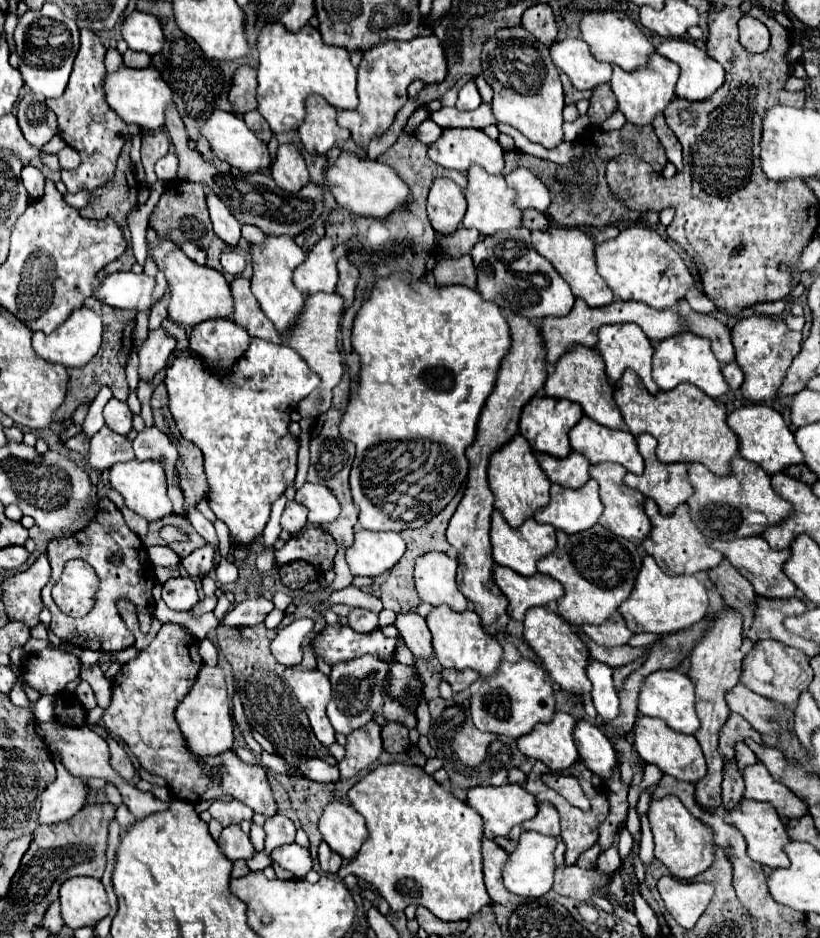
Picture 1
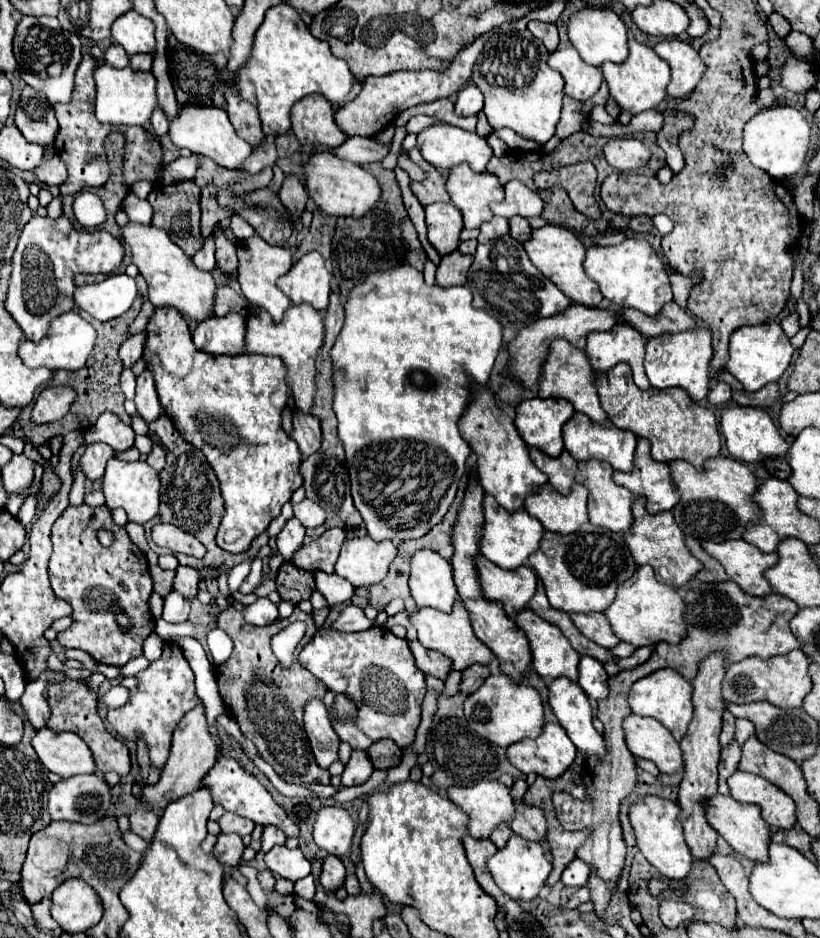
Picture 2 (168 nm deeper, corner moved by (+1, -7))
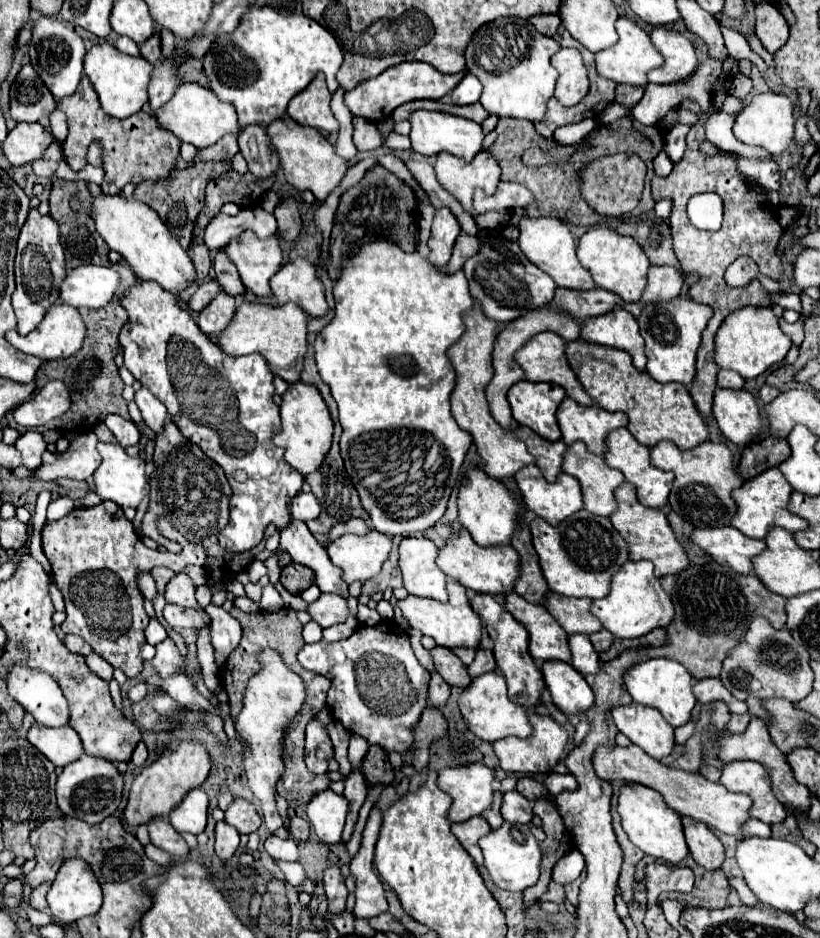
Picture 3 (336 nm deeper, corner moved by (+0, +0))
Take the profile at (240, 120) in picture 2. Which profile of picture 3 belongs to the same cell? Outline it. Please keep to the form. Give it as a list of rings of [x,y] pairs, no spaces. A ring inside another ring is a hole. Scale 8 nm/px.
[[[247,125],[239,135],[239,149],[255,177],[265,179],[279,169],[277,151],[273,149],[263,125]]]

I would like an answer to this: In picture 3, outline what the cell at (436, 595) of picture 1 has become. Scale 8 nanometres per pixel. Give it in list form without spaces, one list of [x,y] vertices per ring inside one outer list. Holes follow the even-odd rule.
[[[407,537],[399,545],[399,567],[403,585],[411,595],[447,601],[447,577],[437,567],[439,547],[425,537]]]

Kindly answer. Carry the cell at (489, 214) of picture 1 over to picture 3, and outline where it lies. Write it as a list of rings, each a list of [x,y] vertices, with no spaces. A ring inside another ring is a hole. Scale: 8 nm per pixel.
[[[481,151],[479,155],[475,155],[475,159],[471,163],[465,163],[461,157],[455,157],[451,153],[439,153],[437,155],[437,163],[435,163],[435,173],[439,183],[463,205],[465,211],[473,213],[473,193],[475,189],[483,189],[487,195],[495,193],[499,181],[501,181],[501,169],[499,163],[495,161],[495,157],[491,157],[487,151]]]

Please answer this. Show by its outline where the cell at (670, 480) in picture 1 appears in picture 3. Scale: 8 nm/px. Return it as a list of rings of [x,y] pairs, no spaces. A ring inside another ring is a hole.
[[[623,427],[623,429],[615,429],[615,433],[611,433],[611,439],[607,441],[607,453],[605,453],[605,461],[609,467],[619,469],[625,479],[637,487],[637,497],[643,505],[647,507],[663,507],[667,503],[667,497],[671,493],[671,485],[673,485],[673,473],[671,471],[659,471],[657,467],[651,465],[651,453],[649,447],[637,443],[637,439]]]

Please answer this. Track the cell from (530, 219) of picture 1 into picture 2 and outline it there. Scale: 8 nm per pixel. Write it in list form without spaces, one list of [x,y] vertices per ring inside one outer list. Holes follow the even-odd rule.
[[[514,216],[514,218],[510,218],[510,236],[514,236],[518,242],[526,242],[526,240],[530,240],[530,236],[532,236],[532,228],[530,228],[528,220],[522,218],[522,216]]]

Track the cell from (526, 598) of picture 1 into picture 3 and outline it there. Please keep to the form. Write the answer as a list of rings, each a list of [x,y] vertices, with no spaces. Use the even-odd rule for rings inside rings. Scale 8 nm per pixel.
[[[461,529],[447,539],[447,545],[439,551],[437,565],[443,569],[445,575],[459,579],[463,587],[469,587],[477,593],[493,593],[493,595],[497,593],[509,595],[515,589],[515,583],[521,575],[519,553],[511,545],[503,549],[483,549],[473,541],[467,529]]]

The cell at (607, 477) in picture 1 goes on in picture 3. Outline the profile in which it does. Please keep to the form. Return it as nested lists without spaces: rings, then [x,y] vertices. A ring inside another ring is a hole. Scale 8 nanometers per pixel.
[[[577,441],[567,449],[563,471],[581,483],[585,509],[589,513],[609,517],[617,511],[615,489],[625,481],[625,477],[619,469],[611,469],[603,457],[591,453]]]

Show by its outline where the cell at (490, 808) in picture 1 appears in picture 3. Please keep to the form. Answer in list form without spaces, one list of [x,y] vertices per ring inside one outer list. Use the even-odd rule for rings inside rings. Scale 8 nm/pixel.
[[[469,765],[439,771],[437,785],[441,791],[453,797],[449,809],[449,821],[463,823],[471,817],[483,815],[493,803],[495,775],[485,765]]]

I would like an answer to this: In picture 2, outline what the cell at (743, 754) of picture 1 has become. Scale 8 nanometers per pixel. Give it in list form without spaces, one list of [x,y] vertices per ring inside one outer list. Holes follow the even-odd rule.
[[[736,718],[736,740],[744,744],[746,738],[750,738],[752,734],[754,734],[754,724],[746,718]]]

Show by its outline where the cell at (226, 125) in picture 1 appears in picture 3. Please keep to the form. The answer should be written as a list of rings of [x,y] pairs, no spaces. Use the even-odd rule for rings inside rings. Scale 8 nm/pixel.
[[[195,83],[179,85],[179,89],[171,97],[171,101],[167,101],[167,105],[163,105],[163,109],[159,109],[159,113],[155,113],[155,117],[157,117],[159,125],[169,129],[177,139],[191,143],[197,149],[215,145],[227,133],[239,135],[235,107],[231,103],[219,101],[213,91],[209,91],[201,85],[195,85]]]

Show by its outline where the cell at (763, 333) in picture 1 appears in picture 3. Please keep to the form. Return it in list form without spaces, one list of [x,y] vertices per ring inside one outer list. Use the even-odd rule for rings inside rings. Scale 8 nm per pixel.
[[[747,307],[747,309],[739,309],[737,313],[731,313],[731,317],[727,317],[727,321],[723,321],[723,325],[719,327],[715,339],[717,339],[715,341],[717,365],[721,369],[731,369],[739,373],[743,379],[755,379],[763,375],[767,369],[781,363],[787,351],[791,349],[791,339],[781,331],[779,319],[775,317],[771,307],[763,307],[763,309]]]

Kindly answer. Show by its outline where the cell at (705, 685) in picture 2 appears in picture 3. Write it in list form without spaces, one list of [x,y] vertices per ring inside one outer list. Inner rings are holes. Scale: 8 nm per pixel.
[[[681,817],[681,819],[683,819],[683,829],[685,829],[685,839],[687,839],[693,859],[705,869],[721,867],[725,853],[723,853],[723,845],[719,837],[707,825],[691,817]]]

